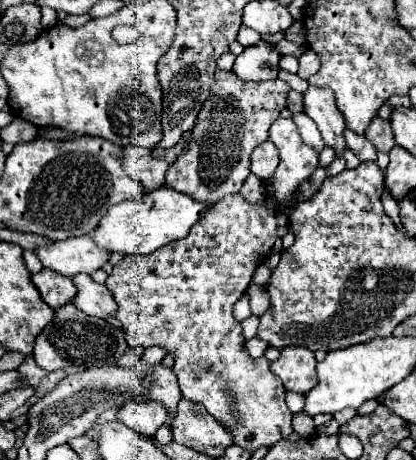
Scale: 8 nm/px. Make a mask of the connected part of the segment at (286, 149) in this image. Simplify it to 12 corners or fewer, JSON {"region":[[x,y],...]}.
{"region":[[280,116],[268,140],[280,164],[266,184],[266,204],[298,204],[300,184],[320,164],[292,118]]}

